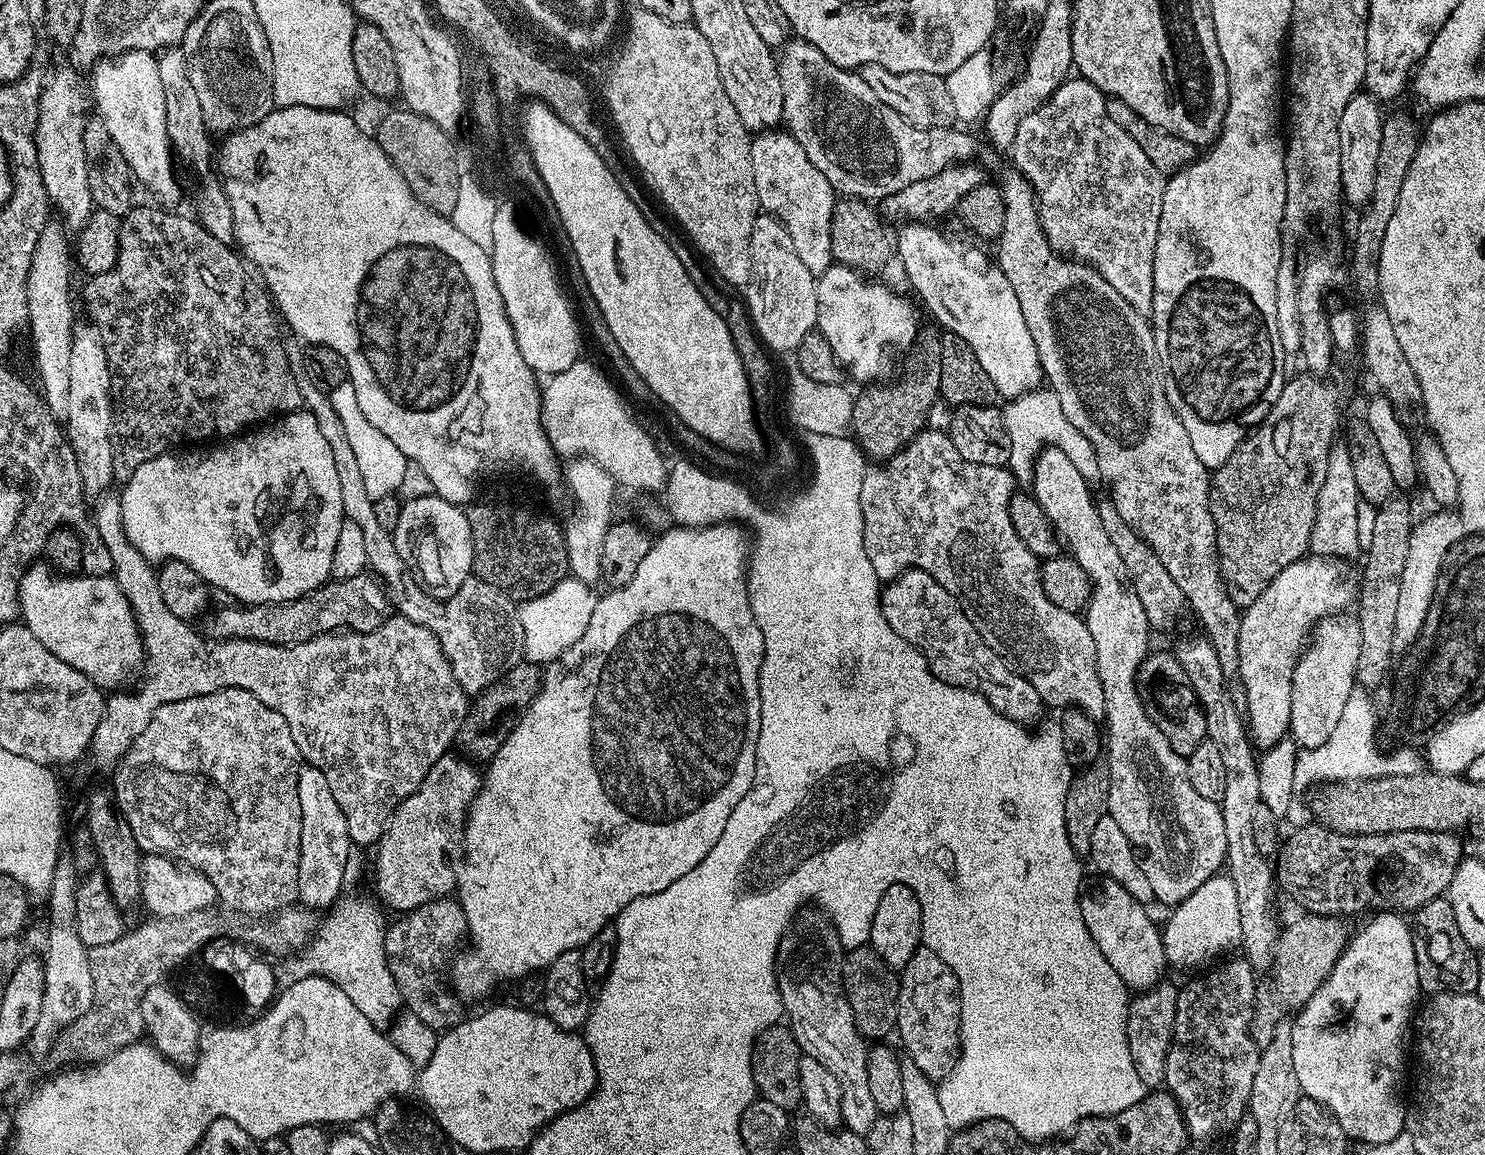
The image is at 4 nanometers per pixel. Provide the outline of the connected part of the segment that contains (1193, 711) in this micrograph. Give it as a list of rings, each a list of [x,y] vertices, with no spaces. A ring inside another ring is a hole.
[[[1153,651],[1140,664],[1136,685],[1142,698],[1142,706],[1146,714],[1150,714],[1150,722],[1154,722],[1154,726],[1158,726],[1162,734],[1166,734],[1166,742],[1170,742],[1170,746],[1174,746],[1174,750],[1185,758],[1198,750],[1208,734],[1206,714],[1198,694],[1194,692],[1194,686],[1190,684],[1190,678],[1186,676],[1186,670],[1182,668],[1175,654],[1171,651]]]

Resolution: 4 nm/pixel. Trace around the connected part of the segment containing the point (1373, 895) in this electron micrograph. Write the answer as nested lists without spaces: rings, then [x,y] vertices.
[[[1309,822],[1303,828],[1297,828],[1291,833],[1293,836],[1286,839],[1279,845],[1278,855],[1274,860],[1274,880],[1280,888],[1292,900],[1297,900],[1301,904],[1301,909],[1317,916],[1339,916],[1348,918],[1351,912],[1364,912],[1367,908],[1372,910],[1395,910],[1400,914],[1415,914],[1419,908],[1426,906],[1426,902],[1443,897],[1447,893],[1448,887],[1456,868],[1459,866],[1462,857],[1465,855],[1464,844],[1461,837],[1454,832],[1387,832],[1386,834],[1370,834],[1369,836],[1347,836],[1341,832],[1335,832],[1325,828],[1319,822]]]

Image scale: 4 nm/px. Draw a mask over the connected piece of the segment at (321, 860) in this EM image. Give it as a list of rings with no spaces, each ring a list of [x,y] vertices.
[[[311,766],[301,767],[298,774],[298,802],[302,806],[298,900],[305,908],[328,910],[341,899],[340,891],[345,891],[346,888],[343,871],[350,849],[346,814],[342,814],[338,802],[334,802],[334,794],[330,790],[330,782],[326,782],[326,774]]]

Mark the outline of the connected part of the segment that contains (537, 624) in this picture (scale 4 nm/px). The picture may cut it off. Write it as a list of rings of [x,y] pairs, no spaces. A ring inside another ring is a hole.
[[[566,578],[546,594],[530,598],[519,605],[522,627],[525,630],[523,659],[527,663],[547,666],[567,648],[574,646],[574,642],[578,642],[582,634],[586,634],[586,626],[590,626],[590,618],[594,615],[594,606],[598,599],[597,593],[592,592],[593,585]]]

